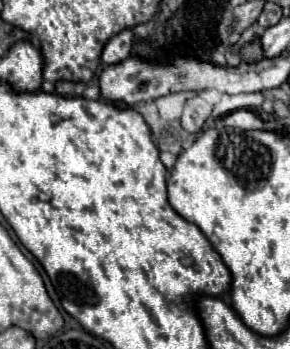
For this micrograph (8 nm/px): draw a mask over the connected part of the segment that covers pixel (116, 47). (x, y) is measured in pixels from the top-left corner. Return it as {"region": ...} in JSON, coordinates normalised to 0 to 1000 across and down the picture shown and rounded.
{"region":[[[428,80],[421,92],[407,92],[400,103],[386,103],[352,143],[352,172],[359,183],[400,183],[428,166],[448,160],[448,138],[455,138],[455,80]]]}

